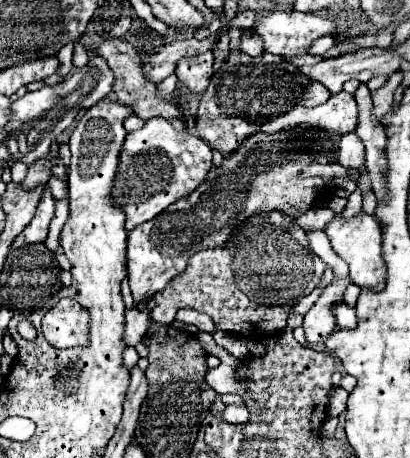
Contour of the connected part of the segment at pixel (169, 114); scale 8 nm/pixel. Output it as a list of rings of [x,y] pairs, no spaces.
[[[106,39],[106,41],[98,43],[96,51],[106,59],[108,67],[114,71],[114,81],[118,81],[118,85],[112,85],[112,87],[114,87],[114,91],[118,95],[118,103],[128,105],[130,109],[134,109],[134,113],[144,121],[148,121],[152,117],[164,117],[164,119],[172,121],[174,129],[178,129],[178,131],[186,131],[188,129],[188,123],[182,119],[180,109],[168,99],[158,99],[154,83],[148,83],[144,79],[144,75],[142,75],[142,59],[136,53],[132,43],[128,43],[126,39]]]

